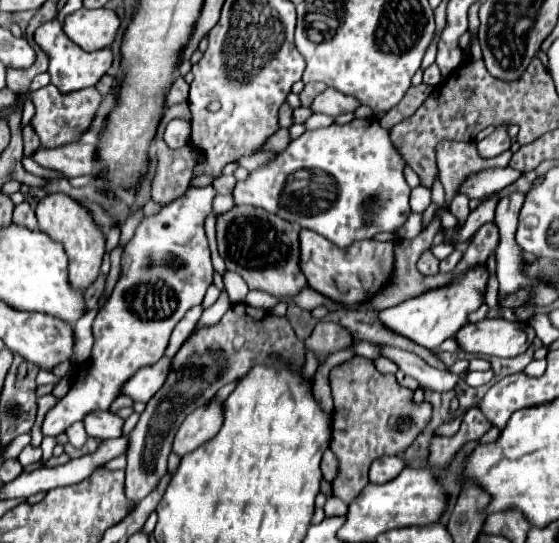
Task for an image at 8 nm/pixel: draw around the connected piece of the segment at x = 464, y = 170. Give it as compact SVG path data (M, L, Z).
M441 142L437 146L437 166L439 166L439 180L445 188L445 208L443 210L449 210L465 178L469 178L471 174L477 174L479 170L503 168L509 164L511 156L513 152L507 150L491 160L483 160L479 158L473 142Z

